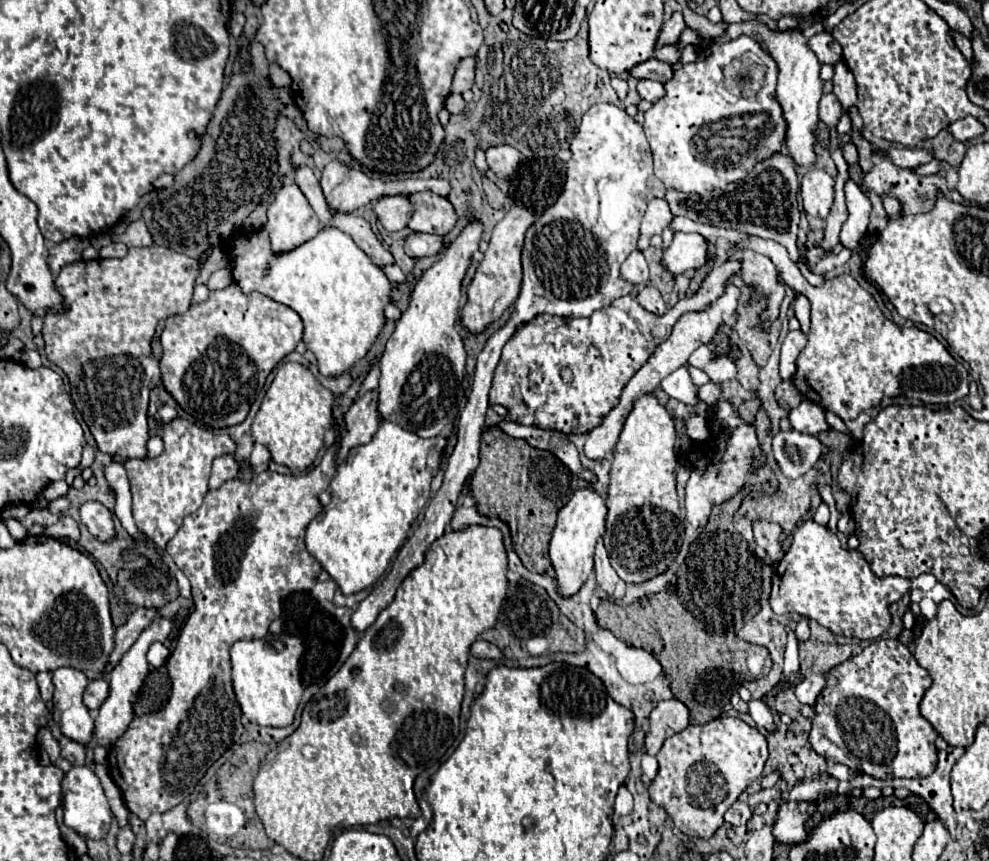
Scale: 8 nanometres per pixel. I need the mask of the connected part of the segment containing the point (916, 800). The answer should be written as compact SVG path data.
M910 794L908 798L897 799L895 797L891 797L890 805L892 806L906 806L906 808L910 808L910 810L914 810L924 822L930 822L930 820L934 820L936 818L936 812L920 798L920 796L914 796L914 794Z

